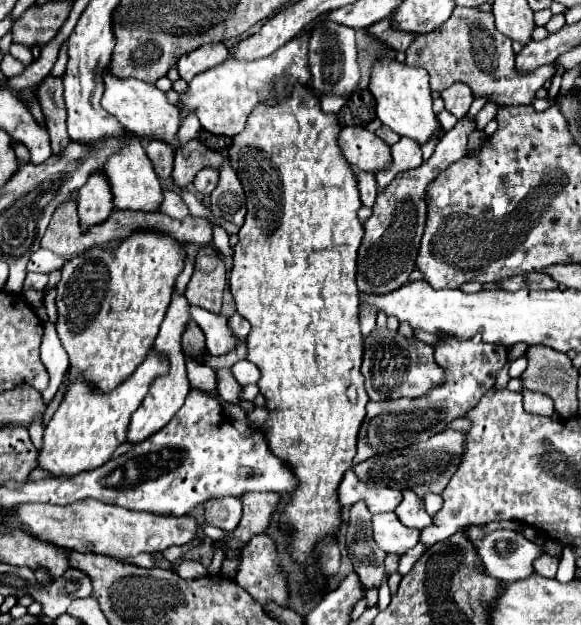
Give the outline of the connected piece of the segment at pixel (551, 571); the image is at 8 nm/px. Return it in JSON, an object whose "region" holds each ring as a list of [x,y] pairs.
{"region":[[[547,553],[537,557],[535,563],[533,563],[533,569],[537,575],[541,577],[547,577],[547,579],[555,579],[555,573],[557,573],[557,565],[559,565],[559,559],[551,559]]]}

